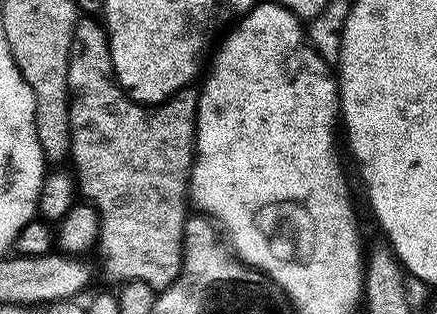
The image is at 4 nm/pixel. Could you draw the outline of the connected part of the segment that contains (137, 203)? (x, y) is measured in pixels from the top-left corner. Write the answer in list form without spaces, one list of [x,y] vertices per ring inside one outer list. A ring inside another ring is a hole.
[[[93,17],[78,18],[71,37],[67,65],[69,82],[69,154],[76,190],[84,202],[97,210],[101,271],[113,285],[147,281],[160,293],[171,286],[181,272],[181,238],[185,236],[189,176],[197,150],[197,96],[192,86],[177,91],[156,105],[136,103],[117,84],[109,52],[109,37]]]

